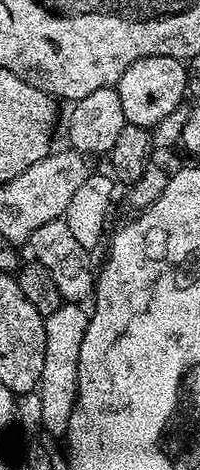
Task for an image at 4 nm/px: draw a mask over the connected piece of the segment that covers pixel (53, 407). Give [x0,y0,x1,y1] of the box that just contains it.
[36,302,89,439]

